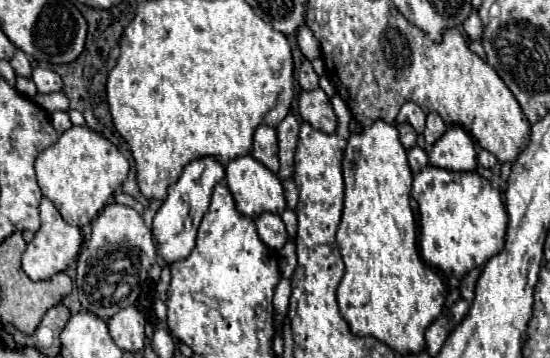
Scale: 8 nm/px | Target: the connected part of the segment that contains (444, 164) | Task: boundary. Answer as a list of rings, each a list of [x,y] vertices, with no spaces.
[[[458,125],[450,127],[446,135],[432,145],[428,157],[432,165],[450,171],[474,171],[478,165],[476,147],[470,133]]]

